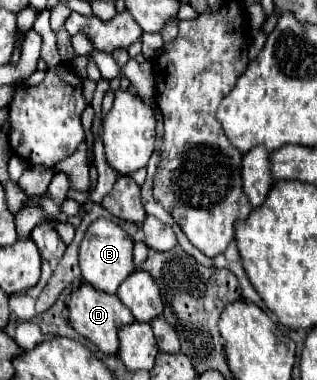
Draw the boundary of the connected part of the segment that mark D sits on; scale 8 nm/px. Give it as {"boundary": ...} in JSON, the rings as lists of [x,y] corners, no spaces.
{"boundary":[[[82,282],[74,292],[72,292],[72,298],[68,302],[68,312],[70,312],[70,324],[72,328],[88,338],[100,352],[104,354],[116,354],[118,350],[118,330],[130,322],[134,322],[134,316],[132,312],[118,300],[118,296],[110,296],[106,292],[98,292],[94,290],[90,284]]]}

